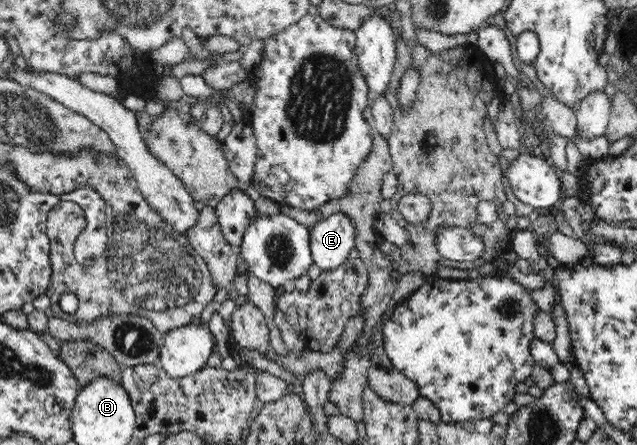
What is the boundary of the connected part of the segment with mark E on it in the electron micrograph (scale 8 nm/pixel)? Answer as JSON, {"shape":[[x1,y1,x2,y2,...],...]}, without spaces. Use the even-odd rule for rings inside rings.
{"shape":[[343,213,318,221,310,229,312,260,321,271,338,268,356,248,356,229]]}

